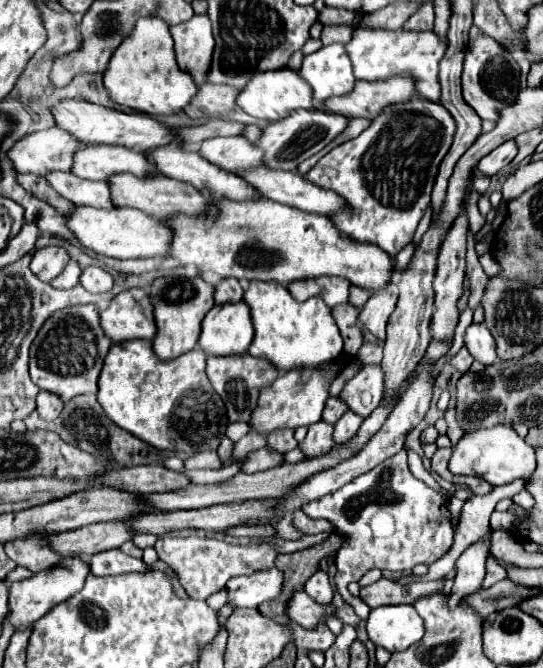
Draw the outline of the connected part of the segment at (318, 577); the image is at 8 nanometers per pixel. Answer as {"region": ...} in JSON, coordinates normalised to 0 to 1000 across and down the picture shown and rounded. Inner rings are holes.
{"region":[[[584,853],[565,871],[562,871],[562,886],[569,892],[576,892],[587,901],[610,901],[613,897],[613,880],[606,874],[606,862],[599,853]]]}

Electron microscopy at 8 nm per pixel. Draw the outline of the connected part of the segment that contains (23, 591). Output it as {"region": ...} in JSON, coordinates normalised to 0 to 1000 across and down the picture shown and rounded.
{"region":[[[123,835],[116,844],[87,853],[87,856],[61,859],[50,868],[20,874],[20,880],[17,880],[17,928],[20,928],[24,940],[35,946],[61,940],[61,934],[72,925],[79,925],[98,907],[131,895],[138,886],[145,886],[157,874],[160,859],[164,859],[164,844],[153,844],[153,838],[145,838],[145,835]]]}

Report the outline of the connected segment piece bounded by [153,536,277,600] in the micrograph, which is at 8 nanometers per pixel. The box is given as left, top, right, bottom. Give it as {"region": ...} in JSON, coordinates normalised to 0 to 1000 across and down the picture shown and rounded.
{"region":[[[304,802],[293,805],[282,817],[293,829],[293,838],[311,844],[326,862],[344,892],[355,898],[381,898],[389,889],[403,886],[414,871],[429,862],[466,859],[495,853],[506,847],[510,820],[503,811],[459,811],[459,814],[414,814],[400,808],[396,814],[378,814],[378,805],[366,802]]]}

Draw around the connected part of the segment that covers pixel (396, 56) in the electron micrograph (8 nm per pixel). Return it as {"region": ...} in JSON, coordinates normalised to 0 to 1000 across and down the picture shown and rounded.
{"region":[[[654,42],[646,63],[635,69],[646,84],[654,117],[676,123],[698,123],[724,114],[757,114],[764,138],[786,150],[808,150],[812,129],[805,120],[808,90],[820,81],[820,66],[801,54],[801,48],[753,48],[753,45],[680,45]]]}

